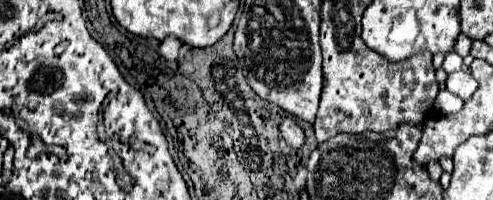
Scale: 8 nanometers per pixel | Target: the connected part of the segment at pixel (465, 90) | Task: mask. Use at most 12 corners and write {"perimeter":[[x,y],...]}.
{"perimeter":[[455,71],[447,77],[447,89],[463,101],[477,91],[471,73]]}

